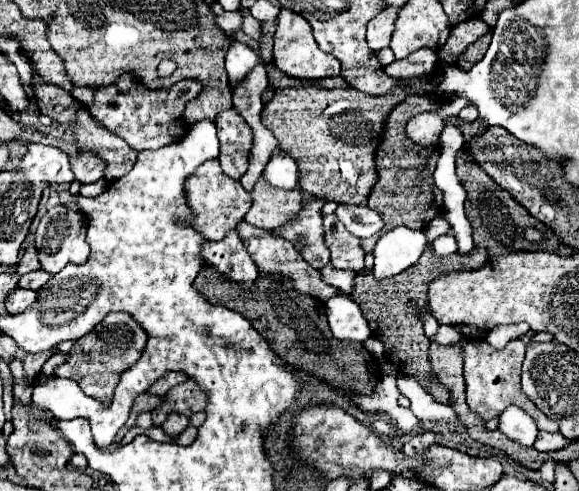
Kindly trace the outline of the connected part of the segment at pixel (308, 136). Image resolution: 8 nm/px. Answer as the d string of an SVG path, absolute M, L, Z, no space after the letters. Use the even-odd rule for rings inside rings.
M482 18L466 20L464 24L452 26L448 42L436 52L440 66L426 76L402 80L398 88L386 96L372 96L354 88L326 90L306 86L276 90L272 102L268 102L262 110L262 124L272 130L280 144L280 150L290 152L290 156L298 160L300 188L314 196L324 196L326 200L342 204L366 204L368 194L378 178L374 152L378 148L378 140L382 140L388 112L402 104L408 94L438 98L436 94L442 80L442 64L456 64L466 46L474 44L488 32L490 26Z

